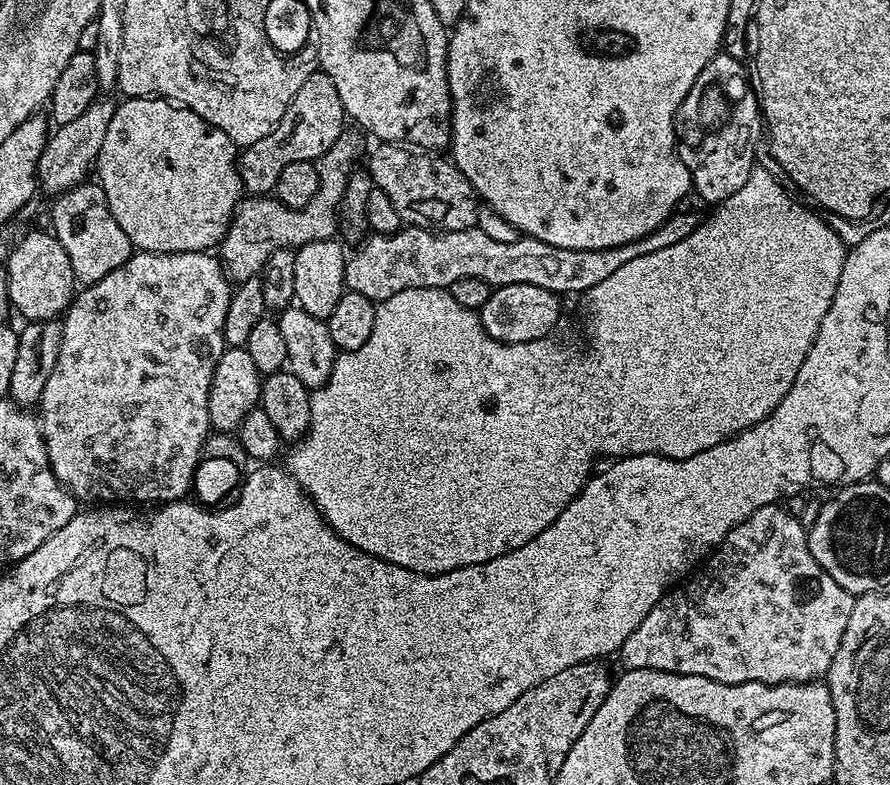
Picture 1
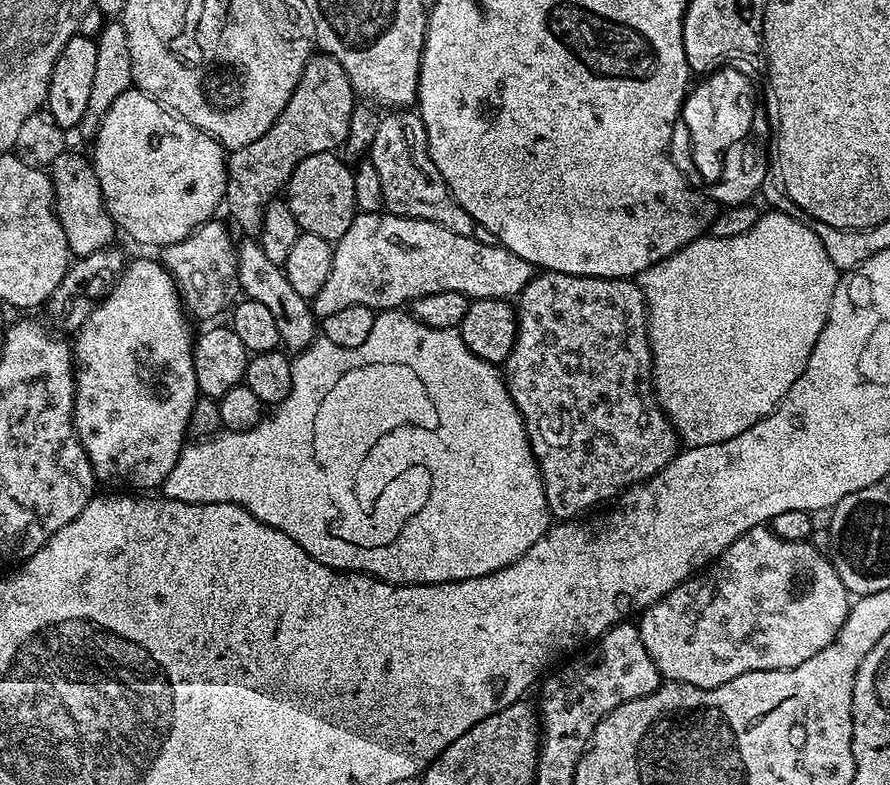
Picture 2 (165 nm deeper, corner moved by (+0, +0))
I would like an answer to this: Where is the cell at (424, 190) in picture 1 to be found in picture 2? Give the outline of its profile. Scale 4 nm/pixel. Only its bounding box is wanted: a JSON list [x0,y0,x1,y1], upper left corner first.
[370,110,474,235]

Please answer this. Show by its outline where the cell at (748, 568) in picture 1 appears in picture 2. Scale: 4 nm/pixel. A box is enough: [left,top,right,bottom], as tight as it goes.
[638,526,849,688]

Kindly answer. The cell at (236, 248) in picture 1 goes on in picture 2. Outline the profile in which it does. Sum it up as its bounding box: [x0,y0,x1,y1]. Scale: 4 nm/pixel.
[162,218,240,322]

